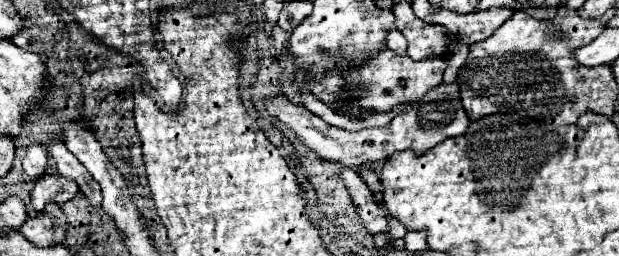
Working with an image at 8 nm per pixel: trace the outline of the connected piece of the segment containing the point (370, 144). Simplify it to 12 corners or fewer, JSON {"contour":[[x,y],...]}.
{"contour":[[456,82],[432,88],[388,126],[328,126],[286,96],[268,112],[320,158],[352,170],[462,136]]}

